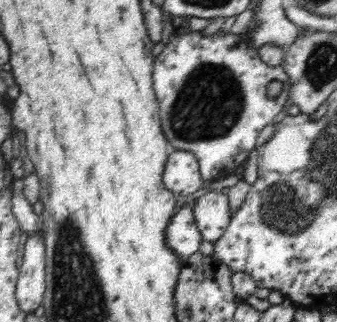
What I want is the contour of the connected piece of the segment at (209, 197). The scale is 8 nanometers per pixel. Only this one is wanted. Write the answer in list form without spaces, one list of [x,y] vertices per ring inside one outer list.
[[[220,191],[207,192],[193,201],[192,215],[203,239],[213,243],[226,229],[231,218],[227,201]]]

